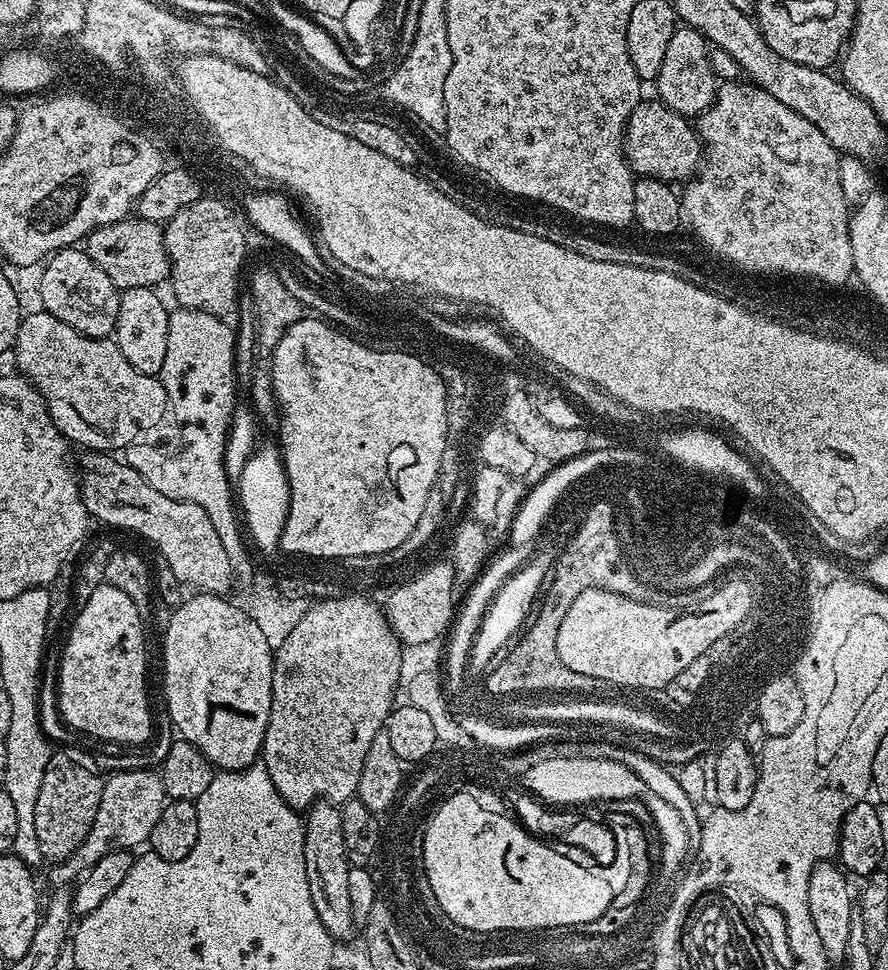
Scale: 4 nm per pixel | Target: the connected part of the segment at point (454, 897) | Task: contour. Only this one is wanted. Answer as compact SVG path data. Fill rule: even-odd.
M456 794L445 805L440 806L431 813L432 821L428 824L428 829L423 829L422 837L424 840L424 870L429 878L429 884L433 888L437 903L443 911L448 912L449 916L459 923L468 924L476 931L494 932L506 931L508 929L529 929L529 928L555 928L569 929L578 923L596 922L601 919L604 911L610 906L613 896L613 885L608 885L596 872L591 872L588 868L583 868L576 860L571 860L568 856L563 856L560 852L555 852L551 848L551 843L532 835L525 827L521 826L511 815L503 816L495 807L483 808L475 795Z

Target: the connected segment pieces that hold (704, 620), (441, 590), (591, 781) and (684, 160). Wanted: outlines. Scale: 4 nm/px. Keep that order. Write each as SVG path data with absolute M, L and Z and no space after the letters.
M747 579L728 580L717 592L709 594L704 612L684 612L681 616L675 616L668 606L643 604L605 588L587 588L570 602L570 610L566 610L562 626L558 626L558 658L578 674L618 684L622 688L667 689L671 680L678 679L687 668L691 669L697 658L751 617L753 604L749 585Z
M451 563L432 564L429 568L422 569L413 580L400 585L397 583L391 589L393 592L388 596L386 615L388 624L401 645L432 644L444 631L443 636L453 627L454 617L458 612L456 592L452 589L456 583L458 583L458 577Z
M557 754L550 758L550 762L538 762L538 766L524 773L523 783L533 797L552 806L560 806L560 798L566 798L566 794L574 794L574 790L600 790L608 796L632 794L632 800L636 802L649 792L650 788L642 782L642 778L638 778L638 774L626 770L626 766L618 762L610 762L599 755L596 756L576 758Z
M658 98L651 99L641 99L624 125L624 156L637 177L687 182L696 175L702 164L700 134L689 117L670 110Z

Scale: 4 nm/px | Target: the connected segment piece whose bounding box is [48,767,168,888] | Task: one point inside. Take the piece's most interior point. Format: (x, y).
(132, 800)

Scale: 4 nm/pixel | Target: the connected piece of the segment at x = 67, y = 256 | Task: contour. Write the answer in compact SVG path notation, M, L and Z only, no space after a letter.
M76 246L62 248L47 257L43 268L44 273L40 276L40 300L44 303L41 304L43 311L66 322L66 326L74 326L74 330L99 340L111 337L115 333L121 289L117 288L114 282L110 282L106 270L94 263L87 251Z

